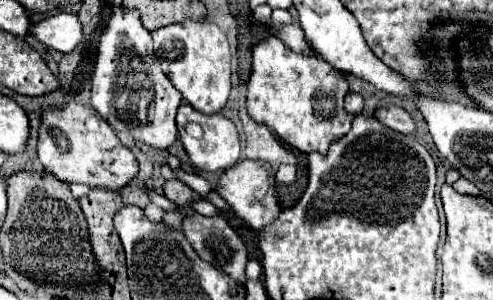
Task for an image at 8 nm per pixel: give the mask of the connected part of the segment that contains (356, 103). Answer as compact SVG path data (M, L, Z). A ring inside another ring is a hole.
M348 93L346 95L346 99L344 99L344 109L348 111L348 113L352 113L352 115L360 115L362 113L362 95L358 95L358 93Z

